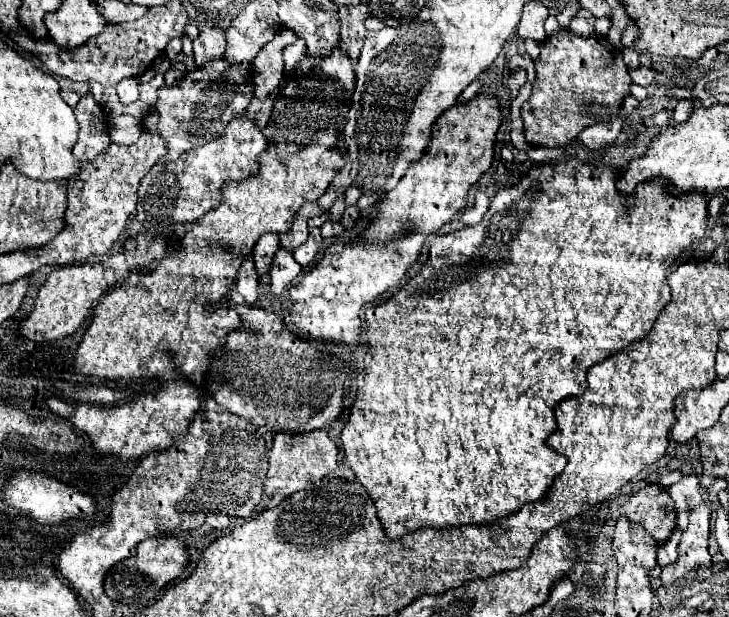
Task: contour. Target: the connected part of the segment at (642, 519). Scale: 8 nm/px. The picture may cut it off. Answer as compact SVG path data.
M647 485L645 489L639 489L629 497L629 505L621 505L621 513L629 521L639 523L657 545L671 537L677 521L675 503L663 485Z

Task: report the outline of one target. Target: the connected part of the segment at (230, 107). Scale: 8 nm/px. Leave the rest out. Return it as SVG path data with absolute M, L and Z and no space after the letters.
M225 57L205 69L191 69L173 85L159 89L157 111L161 115L159 135L165 137L169 153L161 161L175 161L179 155L193 147L201 147L223 133L229 121L241 115L253 97L253 65L229 65Z

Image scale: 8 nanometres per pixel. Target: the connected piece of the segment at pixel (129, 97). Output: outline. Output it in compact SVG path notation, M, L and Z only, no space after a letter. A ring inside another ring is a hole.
M123 79L117 85L117 93L119 93L121 103L125 103L125 105L137 101L137 97L139 97L139 83L137 83L137 79Z

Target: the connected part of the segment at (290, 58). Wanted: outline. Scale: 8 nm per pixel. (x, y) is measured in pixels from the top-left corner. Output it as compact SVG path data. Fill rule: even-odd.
M297 39L293 45L289 45L283 51L283 59L285 59L285 79L289 79L291 73L295 73L295 67L301 59L305 59L305 41Z

